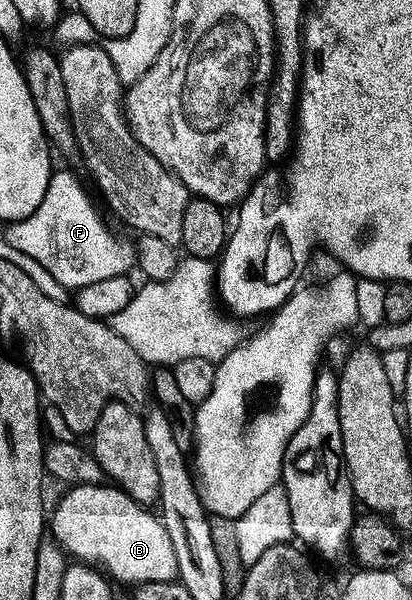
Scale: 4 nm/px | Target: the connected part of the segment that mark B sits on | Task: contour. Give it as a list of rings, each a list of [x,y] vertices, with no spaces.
[[[115,484],[73,485],[68,492],[61,496],[56,511],[50,514],[50,534],[56,537],[53,538],[55,545],[81,563],[103,567],[116,582],[170,582],[177,577],[178,556],[174,556],[174,544],[170,542],[163,522],[153,511],[152,514],[148,511],[151,509],[147,505],[134,501]]]

